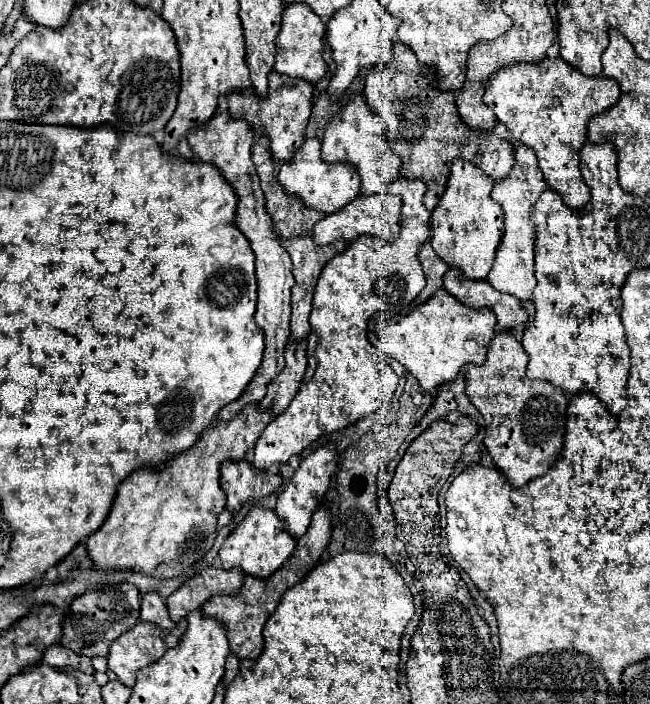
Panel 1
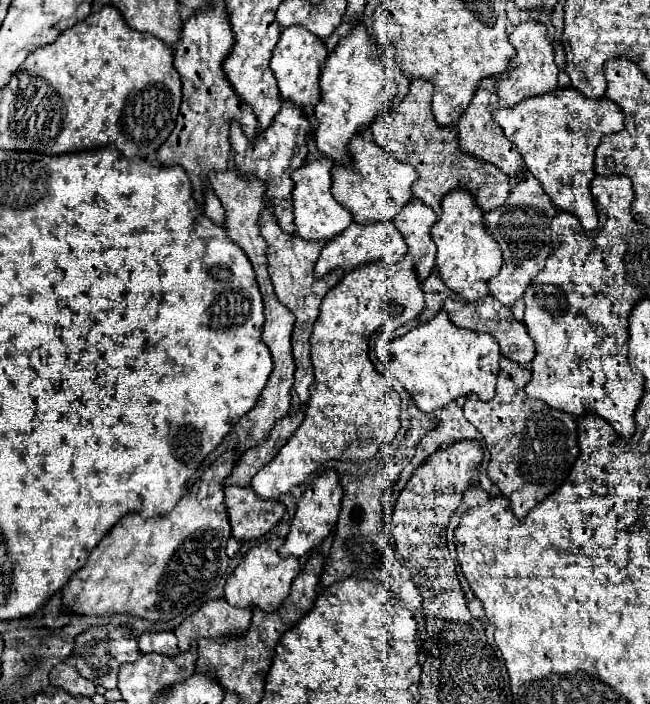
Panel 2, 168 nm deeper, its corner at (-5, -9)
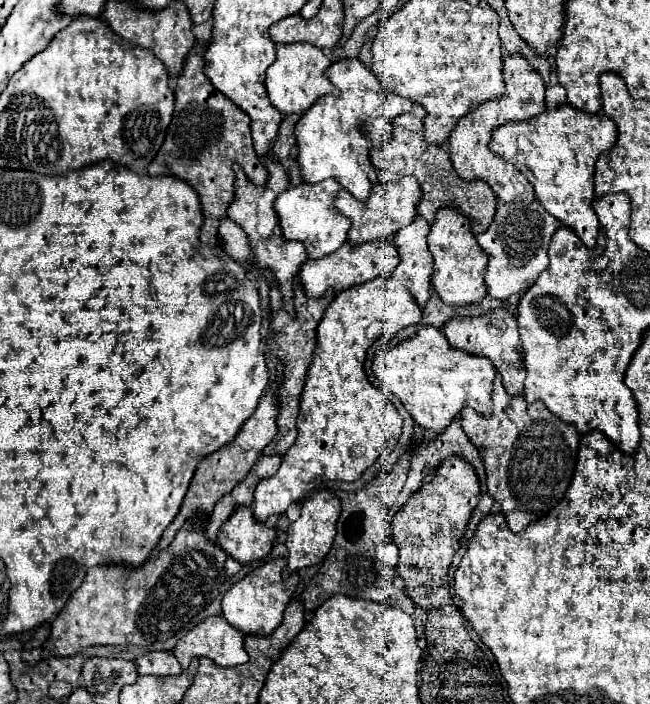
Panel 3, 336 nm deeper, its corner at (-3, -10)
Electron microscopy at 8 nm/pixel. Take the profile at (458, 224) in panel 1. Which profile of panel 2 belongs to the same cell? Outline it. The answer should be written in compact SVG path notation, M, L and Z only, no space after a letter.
M456 189L442 199L442 215L432 227L432 241L438 247L436 269L444 285L464 301L476 301L488 295L488 277L494 277L502 267L502 253L496 241L488 237L482 225L484 213L466 189Z

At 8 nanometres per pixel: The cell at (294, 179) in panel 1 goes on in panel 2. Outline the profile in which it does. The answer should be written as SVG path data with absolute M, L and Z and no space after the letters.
M318 159L312 163L302 165L292 173L294 189L292 189L292 213L294 213L294 225L298 229L298 235L306 241L330 241L336 235L340 235L350 223L352 213L344 209L330 193L332 187L331 169L334 162L331 159Z

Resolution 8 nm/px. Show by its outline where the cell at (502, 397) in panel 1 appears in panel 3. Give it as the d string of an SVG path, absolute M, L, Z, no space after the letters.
M494 380L492 414L482 416L462 408L460 422L466 436L480 450L486 466L488 494L500 502L508 528L522 532L530 522L548 514L566 494L576 468L580 434L568 422L560 422L542 402L528 404L522 394L508 396L502 380Z

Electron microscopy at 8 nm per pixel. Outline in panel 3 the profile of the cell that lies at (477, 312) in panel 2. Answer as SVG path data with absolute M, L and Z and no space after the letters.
M492 310L490 314L482 314L482 318L452 318L450 322L446 322L446 326L442 328L444 336L448 338L450 346L466 350L470 354L480 354L492 360L492 364L496 366L496 370L502 374L502 382L508 394L522 394L524 390L524 378L526 378L526 368L522 366L522 340L518 334L518 326L516 326L516 316L510 314L508 310Z

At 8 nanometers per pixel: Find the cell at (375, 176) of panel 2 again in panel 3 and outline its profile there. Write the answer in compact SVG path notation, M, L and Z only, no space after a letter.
M404 176L398 182L384 184L384 182L374 182L370 188L370 198L366 202L358 202L348 190L340 190L336 194L336 208L352 220L352 228L348 230L348 240L352 244L362 244L362 242L372 242L372 240L388 240L392 242L394 234L402 228L408 226L414 216L416 216L416 204L422 198L422 190L416 182L416 178Z

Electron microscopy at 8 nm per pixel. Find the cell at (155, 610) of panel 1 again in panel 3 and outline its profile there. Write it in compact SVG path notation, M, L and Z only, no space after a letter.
M164 650L142 654L142 656L138 656L136 664L138 664L138 674L168 676L168 674L178 674L182 670L176 656L172 652L164 652Z

